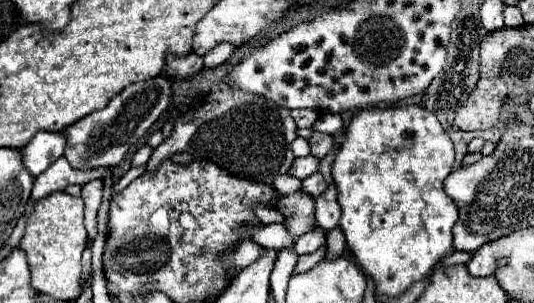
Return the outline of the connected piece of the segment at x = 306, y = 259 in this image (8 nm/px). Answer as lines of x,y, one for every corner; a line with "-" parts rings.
325,243
313,254
308,254
307,256
299,256
297,260
297,264
293,269
293,273
295,274
300,272
305,272
315,266
319,261
322,260
323,256
327,251
327,243

